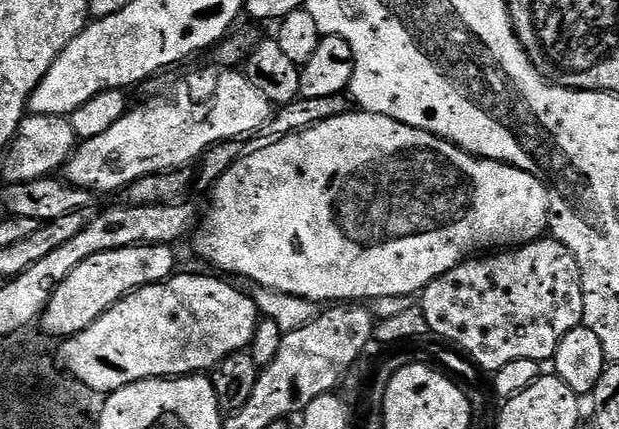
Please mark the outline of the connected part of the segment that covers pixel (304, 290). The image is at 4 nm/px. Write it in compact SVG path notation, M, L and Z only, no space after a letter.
M357 109L348 115L340 115L331 121L323 121L319 125L315 125L306 131L297 131L293 135L288 135L285 139L269 141L266 147L261 147L258 151L253 151L250 155L245 155L242 159L237 159L228 164L223 173L223 177L219 177L211 188L211 196L213 195L213 207L209 207L203 211L203 218L200 220L199 226L196 228L195 234L192 236L191 244L197 250L197 255L201 259L206 259L213 267L218 267L226 276L238 275L241 279L250 279L251 282L257 283L258 288L267 291L277 291L280 295L294 295L303 299L309 299L310 302L318 305L331 303L327 305L344 304L344 299L357 299L353 301L363 301L359 299L370 299L376 301L383 297L403 297L404 295L413 297L424 291L429 283L435 282L441 275L447 273L451 269L455 269L459 264L467 259L472 259L478 253L493 253L498 249L516 249L524 247L527 243L533 243L536 239L542 238L546 234L549 225L549 188L544 183L538 181L531 173L527 173L518 167L512 167L506 163L500 163L494 159L478 159L476 155L468 155L463 149L459 149L453 143L448 143L446 139L435 137L431 133L427 133L423 129L415 129L411 125L403 125L399 121L395 121L391 117L383 117L375 113L367 113L366 111Z

